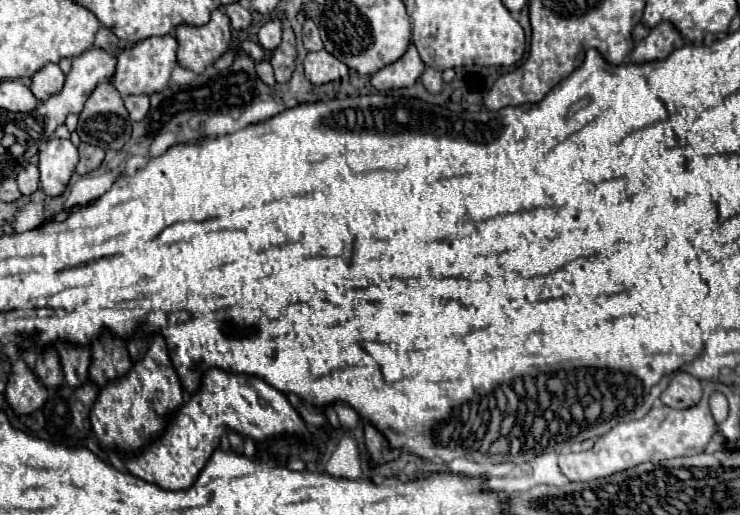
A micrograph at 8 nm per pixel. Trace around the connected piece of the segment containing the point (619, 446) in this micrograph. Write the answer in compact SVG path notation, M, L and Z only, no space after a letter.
M706 390L702 400L696 406L686 408L686 410L656 406L642 420L622 422L614 426L610 432L600 436L596 444L586 452L560 454L558 466L568 480L586 482L592 478L606 478L620 470L628 470L632 466L638 466L640 462L660 462L660 460L670 460L676 456L700 454L704 452L704 446L710 442L716 430L708 398L710 394Z

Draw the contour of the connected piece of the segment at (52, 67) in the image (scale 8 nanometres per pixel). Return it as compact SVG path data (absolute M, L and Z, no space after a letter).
M46 64L30 78L30 90L38 100L48 100L62 90L64 78L58 64Z

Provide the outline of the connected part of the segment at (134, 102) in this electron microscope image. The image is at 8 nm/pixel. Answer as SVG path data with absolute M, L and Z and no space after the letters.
M126 96L124 104L126 104L126 110L132 120L142 120L150 110L148 96Z

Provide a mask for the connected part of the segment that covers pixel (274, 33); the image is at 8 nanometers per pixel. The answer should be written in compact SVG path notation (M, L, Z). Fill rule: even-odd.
M280 20L266 22L258 32L258 44L266 50L274 50L280 44L280 38L282 38L282 22Z

